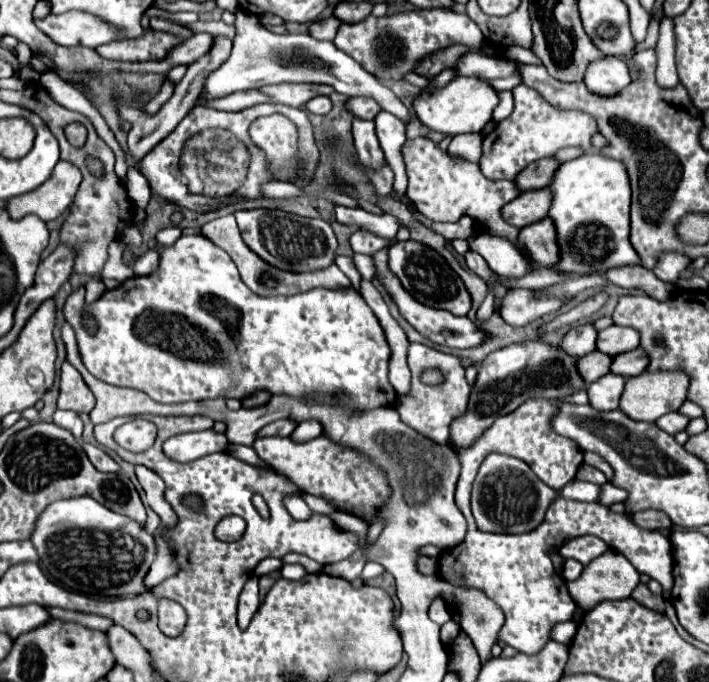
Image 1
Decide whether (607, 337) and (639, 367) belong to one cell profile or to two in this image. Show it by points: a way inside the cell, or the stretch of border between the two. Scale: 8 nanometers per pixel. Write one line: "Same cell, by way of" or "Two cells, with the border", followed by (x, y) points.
Two cells, with the border (613, 357), (618, 356), (619, 354), (623, 354), (623, 352), (630, 352), (631, 350), (635, 350), (635, 348), (640, 347)

